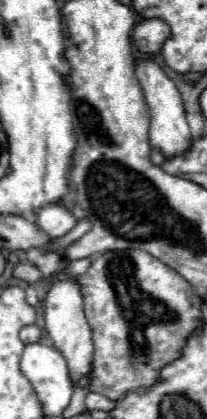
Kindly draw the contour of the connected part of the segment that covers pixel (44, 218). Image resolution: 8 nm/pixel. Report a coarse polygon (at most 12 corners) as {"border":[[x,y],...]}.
{"border":[[46,205],[36,225],[48,237],[62,237],[76,219],[64,205]]}

